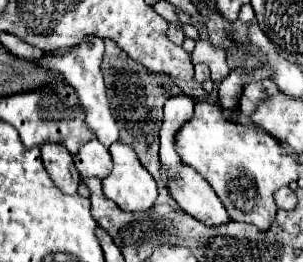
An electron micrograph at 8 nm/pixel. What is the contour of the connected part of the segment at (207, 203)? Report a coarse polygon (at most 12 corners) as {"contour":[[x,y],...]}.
{"contour":[[183,164],[167,190],[183,212],[219,226],[229,222],[209,182]]}

